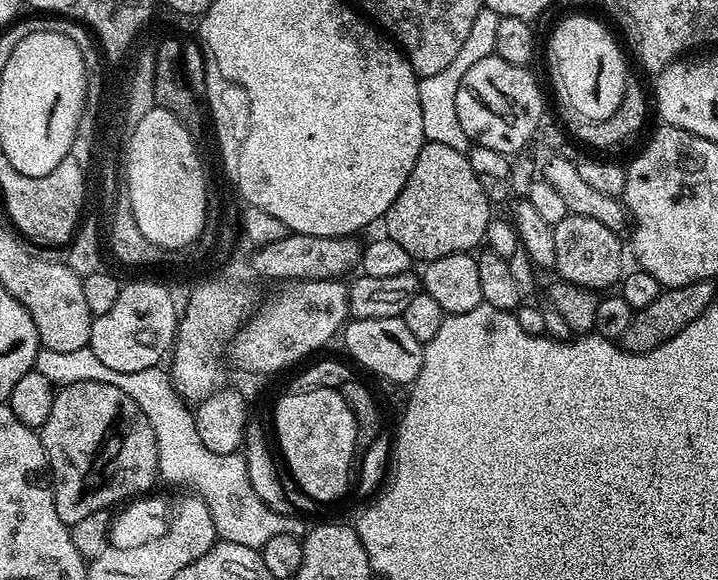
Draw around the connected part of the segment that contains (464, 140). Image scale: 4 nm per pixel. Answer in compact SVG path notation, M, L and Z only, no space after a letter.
M486 7L480 8L477 18L470 26L469 37L462 42L457 57L441 71L441 73L421 77L419 79L418 100L421 103L422 128L426 142L439 142L442 146L453 147L462 153L467 153L472 143L462 128L458 119L458 110L455 105L458 86L461 85L461 75L466 74L474 63L480 62L483 58L493 55L496 51L498 22L500 17L497 12Z

